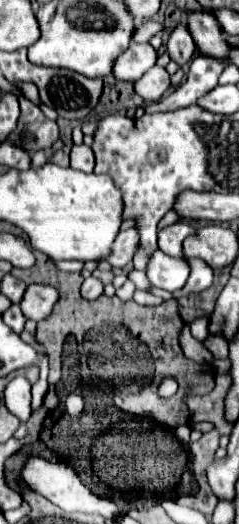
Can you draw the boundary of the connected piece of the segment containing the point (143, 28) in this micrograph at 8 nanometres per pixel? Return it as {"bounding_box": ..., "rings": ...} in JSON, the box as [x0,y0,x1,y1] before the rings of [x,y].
{"bounding_box":[133,20,161,42],"rings":[[[147,20],[147,22],[141,22],[137,24],[137,30],[133,32],[133,42],[149,42],[149,38],[157,32],[161,32],[161,24],[159,22],[153,22],[153,20]]]}

